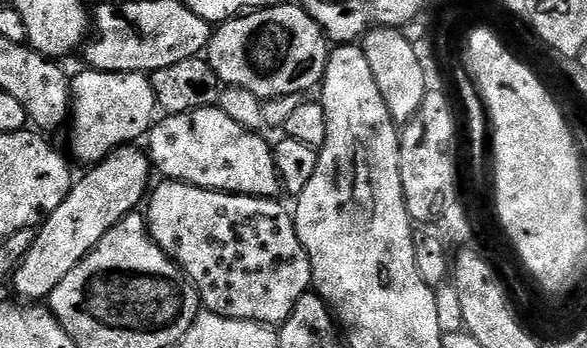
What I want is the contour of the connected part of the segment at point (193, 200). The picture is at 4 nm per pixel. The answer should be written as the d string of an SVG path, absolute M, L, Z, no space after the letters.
M163 179L160 182L159 186L156 184L150 190L149 200L145 205L147 230L151 233L151 238L157 243L157 247L161 247L161 251L165 251L165 255L169 255L169 259L173 259L184 275L193 282L195 289L199 292L200 306L206 312L217 315L218 317L237 319L238 321L256 321L258 325L268 327L278 327L284 321L287 321L289 315L293 315L293 311L300 299L312 288L309 255L305 251L301 239L297 239L292 210L288 206L286 209L281 203L282 200L272 199L270 197L247 197L243 193L220 193L218 189L202 189L196 185L187 185L183 181Z

